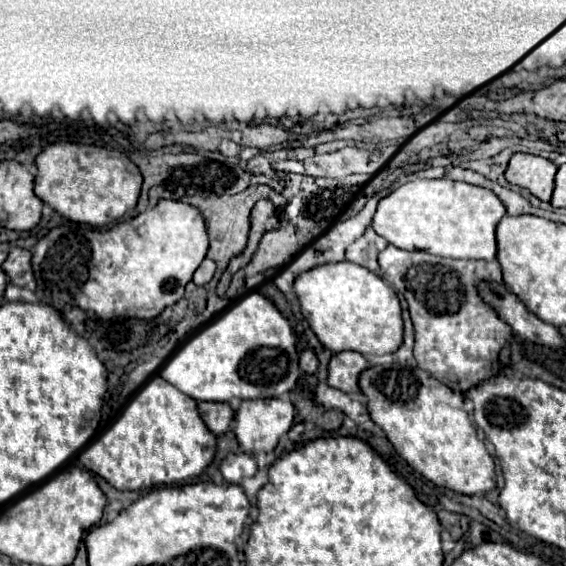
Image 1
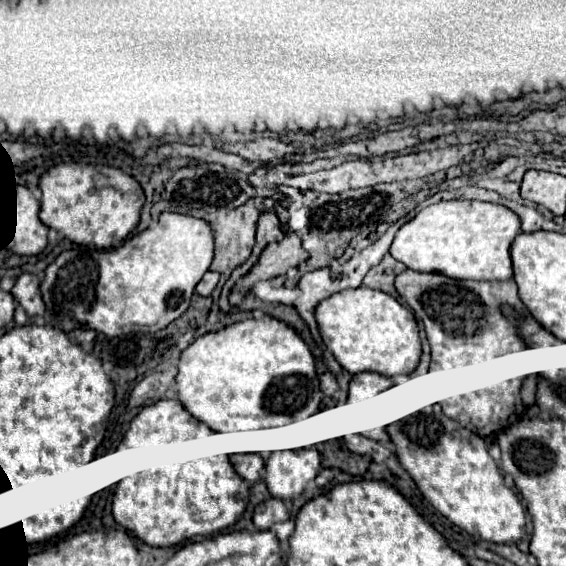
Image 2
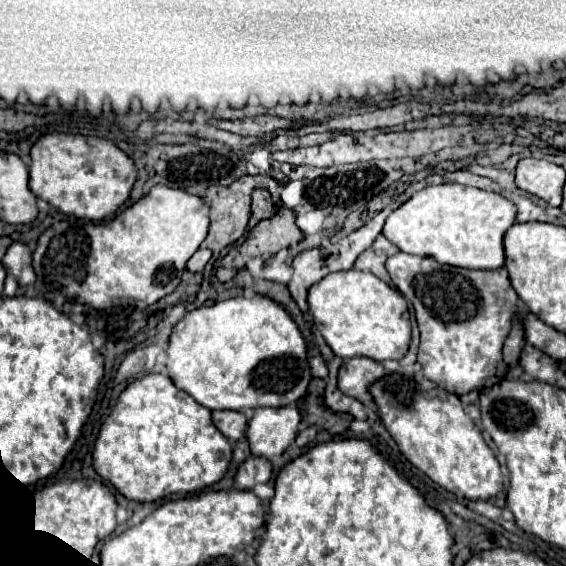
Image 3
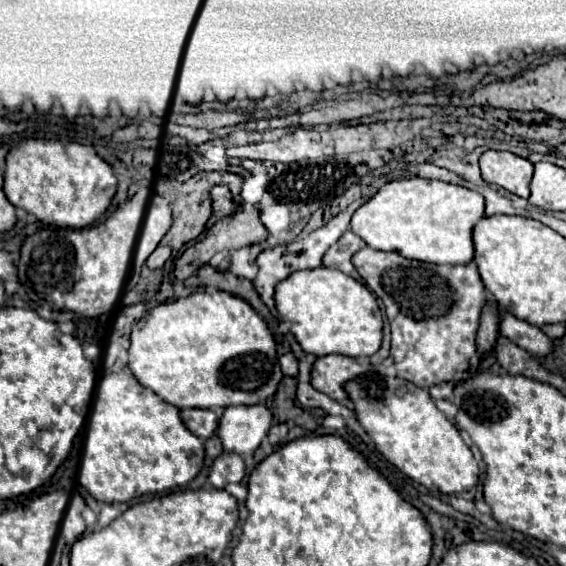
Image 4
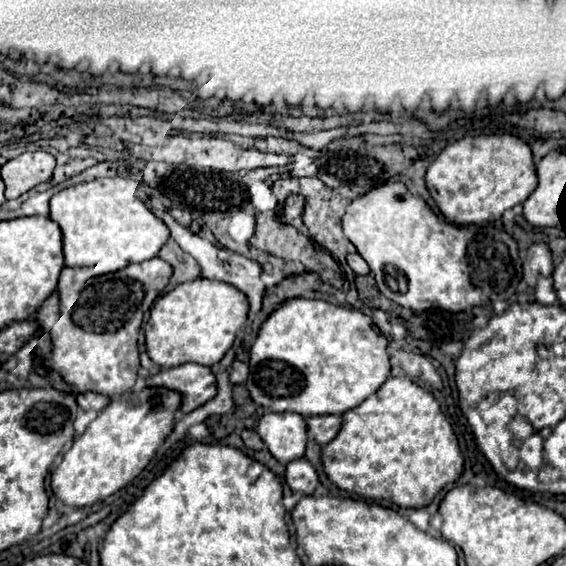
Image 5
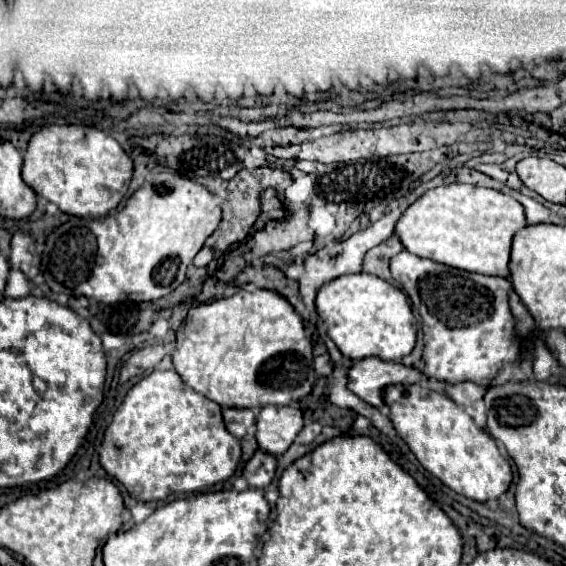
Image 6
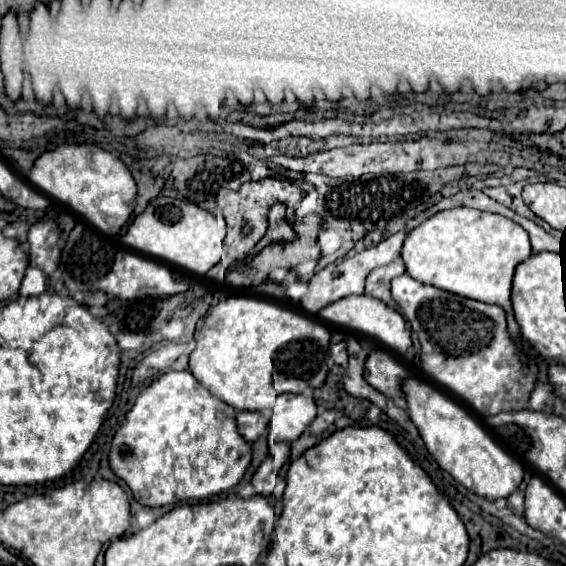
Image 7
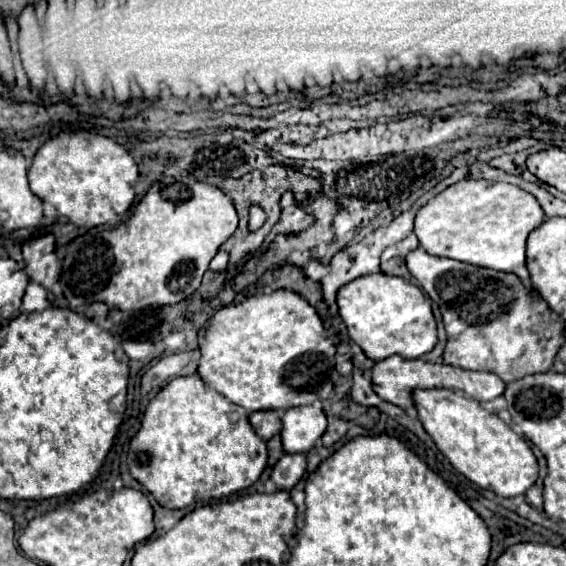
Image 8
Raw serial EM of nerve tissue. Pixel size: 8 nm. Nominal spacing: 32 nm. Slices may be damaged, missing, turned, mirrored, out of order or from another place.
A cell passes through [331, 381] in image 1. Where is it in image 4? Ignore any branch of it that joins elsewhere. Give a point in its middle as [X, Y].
[330, 373]

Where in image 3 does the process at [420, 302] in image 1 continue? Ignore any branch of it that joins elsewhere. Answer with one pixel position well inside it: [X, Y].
[462, 315]

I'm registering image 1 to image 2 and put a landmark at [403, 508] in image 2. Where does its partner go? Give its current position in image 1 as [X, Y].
[376, 463]

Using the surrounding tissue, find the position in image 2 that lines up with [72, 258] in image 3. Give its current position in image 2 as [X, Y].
[83, 285]

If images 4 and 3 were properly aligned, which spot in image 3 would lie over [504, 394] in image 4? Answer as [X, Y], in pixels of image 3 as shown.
[532, 401]

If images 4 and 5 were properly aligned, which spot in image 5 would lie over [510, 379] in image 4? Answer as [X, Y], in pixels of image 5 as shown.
[21, 392]

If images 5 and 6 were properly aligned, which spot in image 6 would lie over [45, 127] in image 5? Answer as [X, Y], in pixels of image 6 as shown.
[526, 133]

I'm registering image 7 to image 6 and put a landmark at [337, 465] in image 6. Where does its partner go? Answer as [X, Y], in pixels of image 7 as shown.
[347, 455]

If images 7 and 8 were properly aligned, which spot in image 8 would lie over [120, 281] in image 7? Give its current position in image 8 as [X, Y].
[118, 295]

